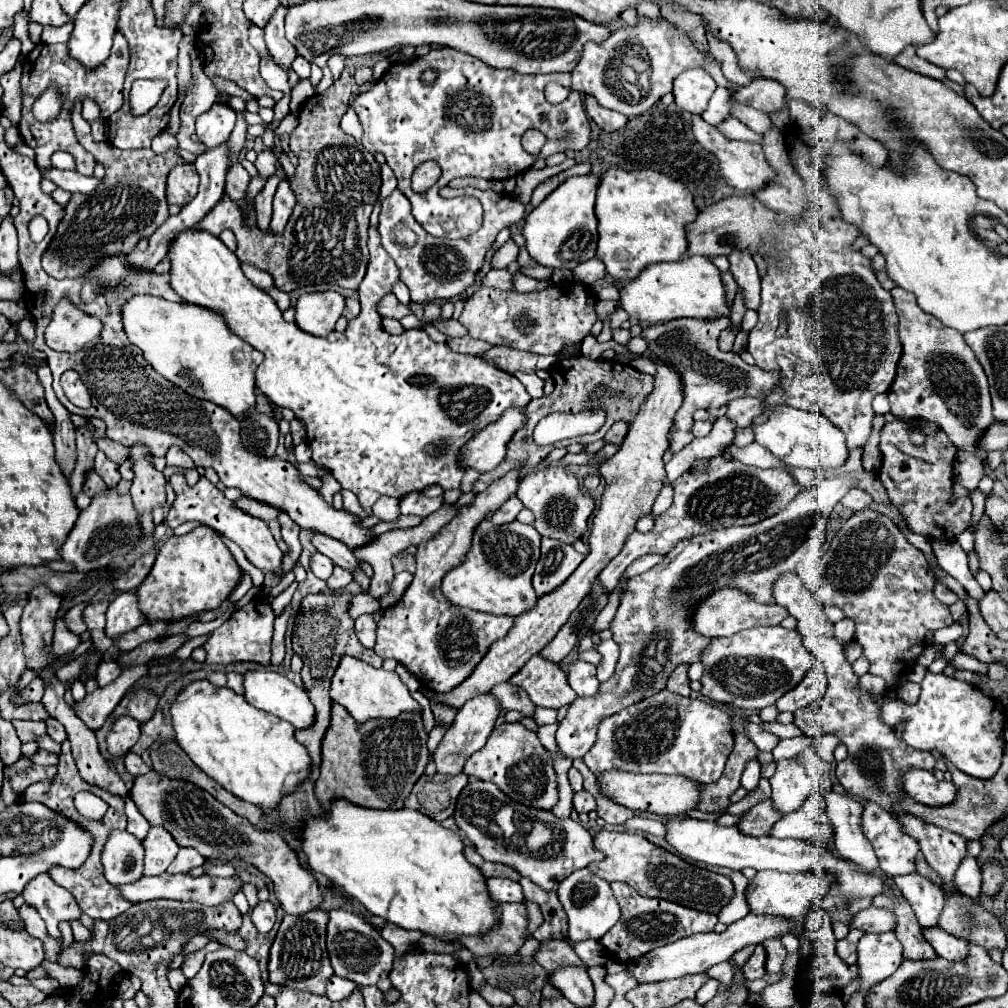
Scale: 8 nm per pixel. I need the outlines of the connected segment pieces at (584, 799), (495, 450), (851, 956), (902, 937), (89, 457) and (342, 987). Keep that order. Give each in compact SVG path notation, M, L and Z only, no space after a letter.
M582 790L582 792L576 792L574 794L574 810L576 812L592 812L592 810L596 810L596 800L594 800L594 796L590 794L590 792L586 792L586 790Z
M506 410L498 422L486 426L472 442L468 442L468 446L464 446L464 450L460 450L460 466L474 468L480 474L494 470L504 460L508 440L522 424L524 410Z
M852 928L852 930L848 932L848 936L842 938L842 940L838 940L838 944L836 944L836 952L838 952L838 956L840 956L846 964L850 964L850 966L856 964L856 942L860 940L862 934L864 934L862 930Z
M906 900L896 904L896 936L904 946L904 958L906 960L930 960L936 958L934 948L926 942L922 934L922 926L916 922L916 916L912 914L912 908Z
M78 426L76 428L76 466L74 466L72 476L70 476L72 494L82 492L84 476L94 466L96 452L98 452L98 446L96 446L96 440L94 440L90 428L88 426Z
M332 976L328 980L328 990L326 990L326 996L330 1000L342 1000L342 998L348 998L352 994L352 990L356 990L358 984L352 982L352 980L346 980L346 978L340 978L340 976Z

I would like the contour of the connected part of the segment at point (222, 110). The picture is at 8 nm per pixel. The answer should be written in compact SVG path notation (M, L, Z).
M214 104L212 110L208 110L196 120L196 136L208 148L216 148L228 142L234 124L236 124L234 110L224 104Z

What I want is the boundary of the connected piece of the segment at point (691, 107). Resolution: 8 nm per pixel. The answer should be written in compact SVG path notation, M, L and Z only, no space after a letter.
M704 68L686 70L674 80L676 104L690 114L702 114L714 90L716 90L716 82Z

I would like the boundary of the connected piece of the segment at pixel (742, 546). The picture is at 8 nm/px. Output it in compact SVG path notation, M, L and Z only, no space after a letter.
M850 474L830 476L820 486L802 490L788 508L780 510L776 516L752 526L732 526L686 538L678 542L658 566L630 578L610 624L612 638L620 648L616 672L600 684L598 694L576 698L576 708L568 708L564 726L556 732L560 752L568 758L582 758L594 746L598 724L604 718L662 692L676 666L698 662L700 652L708 646L710 638L692 630L692 614L712 592L738 588L760 604L774 604L774 582L786 572L798 572L802 556L812 546L824 544L830 512L844 494L856 486L858 480Z

